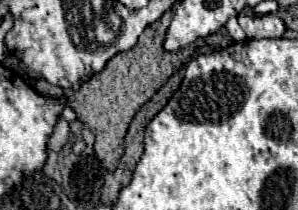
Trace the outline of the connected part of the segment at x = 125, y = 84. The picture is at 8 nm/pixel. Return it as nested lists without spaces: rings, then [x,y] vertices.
[[[162,19],[148,25],[148,29],[140,35],[138,43],[124,53],[114,55],[108,65],[96,73],[92,79],[88,79],[78,91],[64,91],[64,89],[54,89],[48,81],[42,77],[36,79],[38,91],[44,95],[54,93],[56,97],[64,97],[68,107],[76,113],[76,117],[96,133],[96,143],[94,143],[94,153],[98,161],[112,173],[124,153],[124,135],[128,131],[128,125],[136,111],[162,87],[162,83],[182,65],[182,59],[178,53],[164,51],[162,47],[164,35],[162,35]]]

